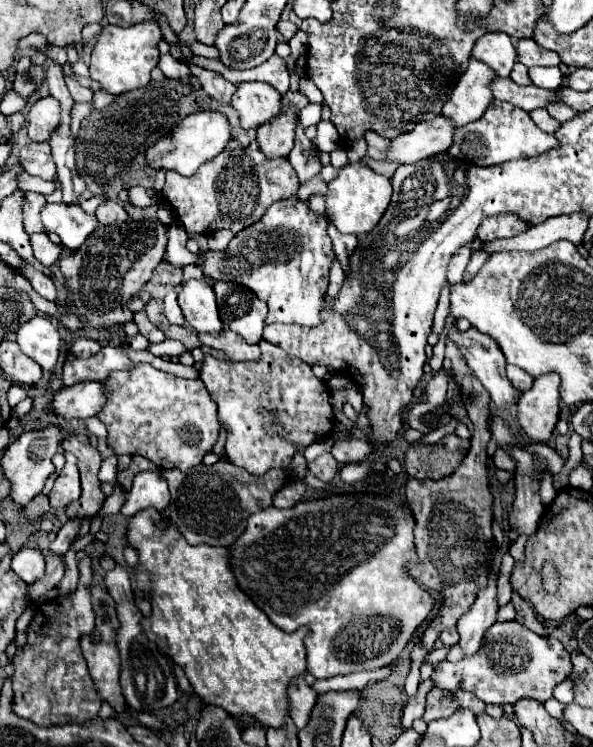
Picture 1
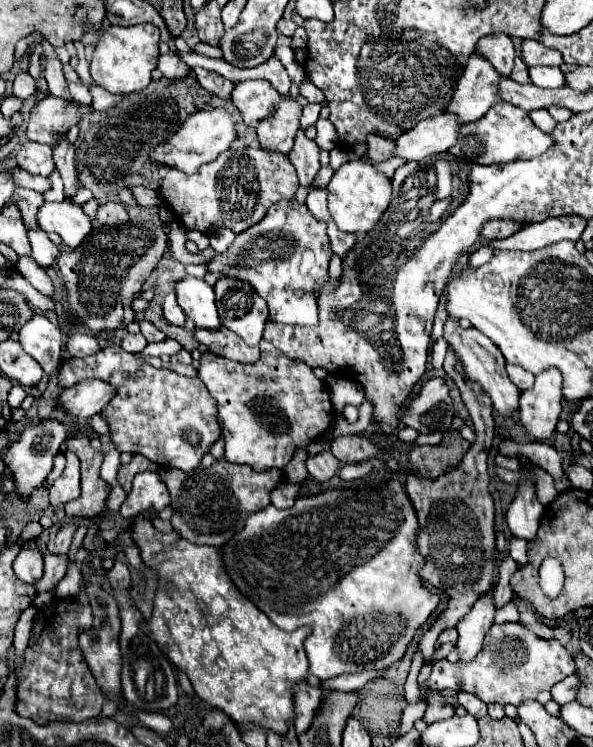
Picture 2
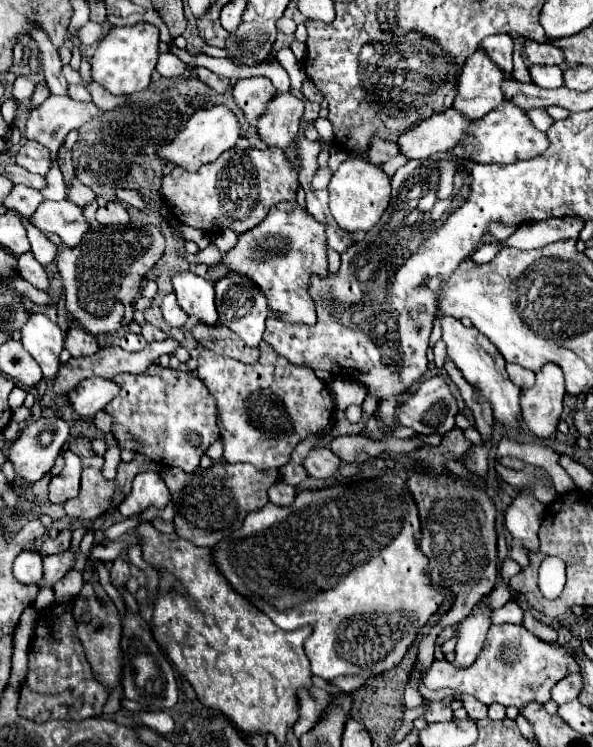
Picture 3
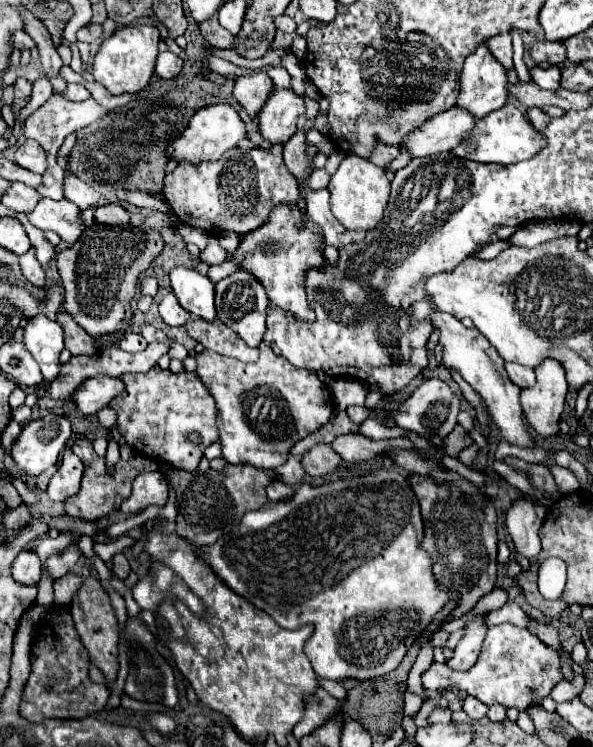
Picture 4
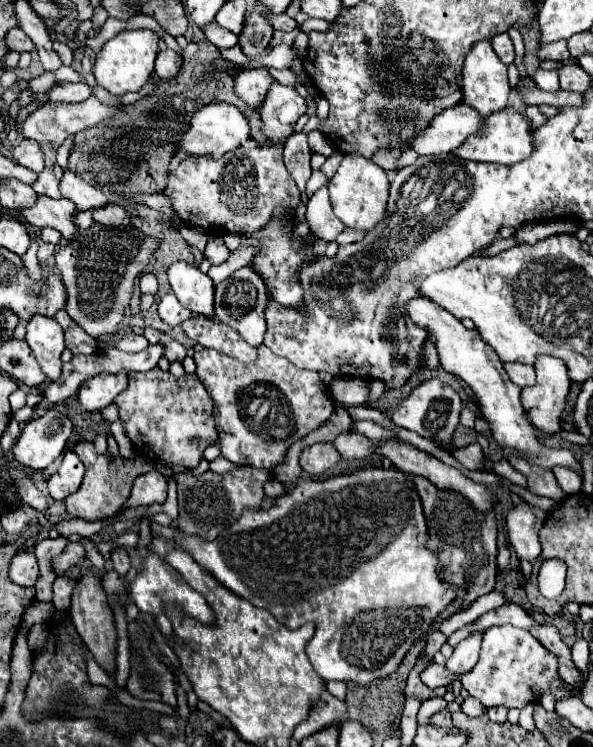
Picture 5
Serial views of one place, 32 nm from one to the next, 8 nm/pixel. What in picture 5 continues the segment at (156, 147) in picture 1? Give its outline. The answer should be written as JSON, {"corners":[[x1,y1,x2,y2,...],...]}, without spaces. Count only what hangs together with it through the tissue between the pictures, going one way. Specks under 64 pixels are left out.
{"corners":[[208,104,208,106,202,106,194,114,190,128,182,136,182,140,176,144,176,152,184,152,186,156,192,156,192,158,206,156,206,158,216,160,222,154,226,154,228,150,238,148,248,138,250,138,248,120,242,116,242,112,236,106,232,106,232,104]]}

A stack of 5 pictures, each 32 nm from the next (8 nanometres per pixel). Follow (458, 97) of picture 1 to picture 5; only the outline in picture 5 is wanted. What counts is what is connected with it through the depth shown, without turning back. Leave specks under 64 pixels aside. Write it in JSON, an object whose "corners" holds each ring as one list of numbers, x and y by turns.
{"corners":[[490,40,478,42,470,54,464,60,462,68,462,104,474,108,480,116,488,116,496,110,502,110,508,104,508,94,510,94,510,84,506,76,506,66,496,58]]}

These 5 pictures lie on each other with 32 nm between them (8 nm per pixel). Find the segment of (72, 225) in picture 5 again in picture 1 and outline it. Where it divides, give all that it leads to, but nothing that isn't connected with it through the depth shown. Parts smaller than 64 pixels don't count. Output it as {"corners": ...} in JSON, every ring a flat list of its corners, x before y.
{"corners":[[46,204,42,224,46,232,56,232,68,250,78,250,80,244,96,230,98,218,86,214,78,204]]}

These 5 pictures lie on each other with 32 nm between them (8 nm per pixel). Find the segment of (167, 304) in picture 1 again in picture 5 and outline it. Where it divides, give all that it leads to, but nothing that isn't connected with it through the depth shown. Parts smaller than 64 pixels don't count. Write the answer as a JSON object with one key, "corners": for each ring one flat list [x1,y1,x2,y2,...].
{"corners":[[168,292,168,294,160,300,160,304,158,304,158,314,160,314,160,318,162,318,166,324,170,324,170,326,178,326,178,324,182,324,184,320,188,320,188,318,192,316,190,310,186,310,184,306,180,306,178,298,176,298,172,292]]}

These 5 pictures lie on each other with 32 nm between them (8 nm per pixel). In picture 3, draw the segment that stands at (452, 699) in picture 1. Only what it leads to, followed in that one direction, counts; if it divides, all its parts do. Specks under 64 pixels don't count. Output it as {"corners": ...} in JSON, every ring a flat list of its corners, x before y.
{"corners":[[430,702,428,704,428,712,426,712,426,722,432,724,432,722,448,722,452,718,452,708,450,706,444,706,442,702]]}

